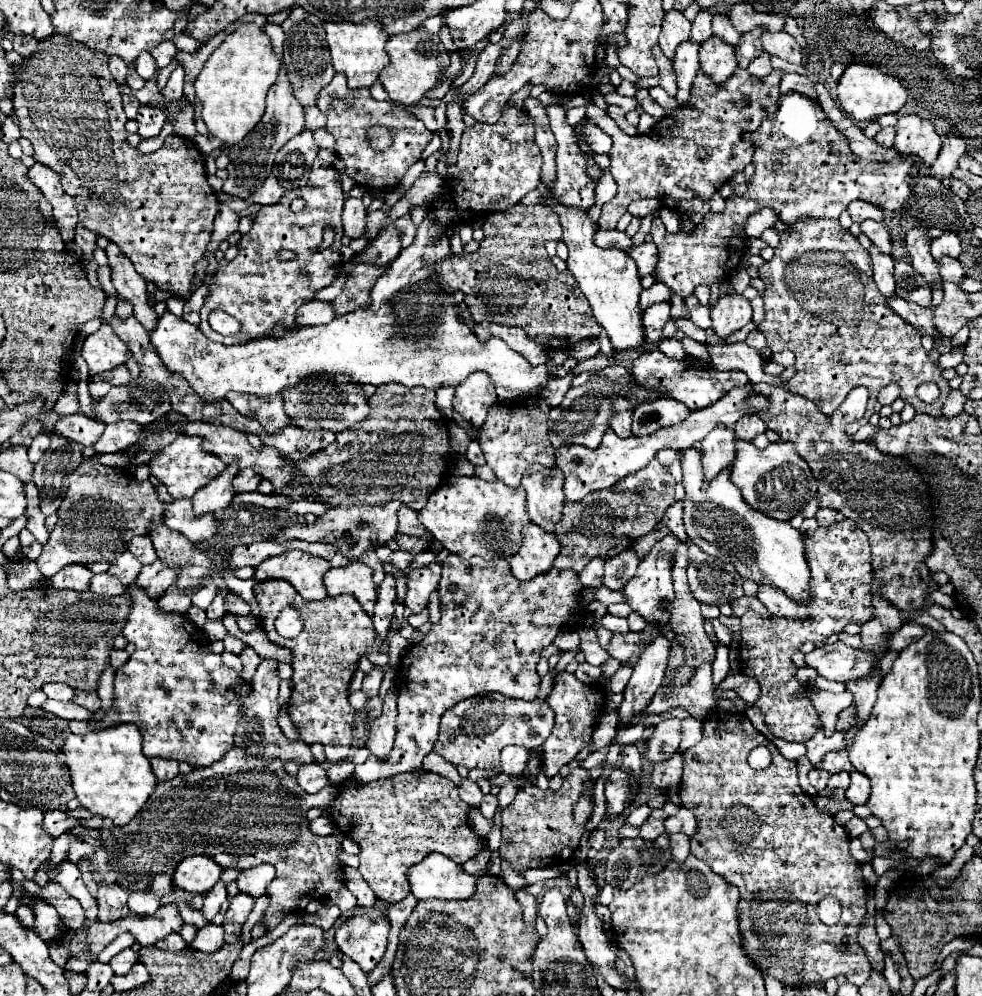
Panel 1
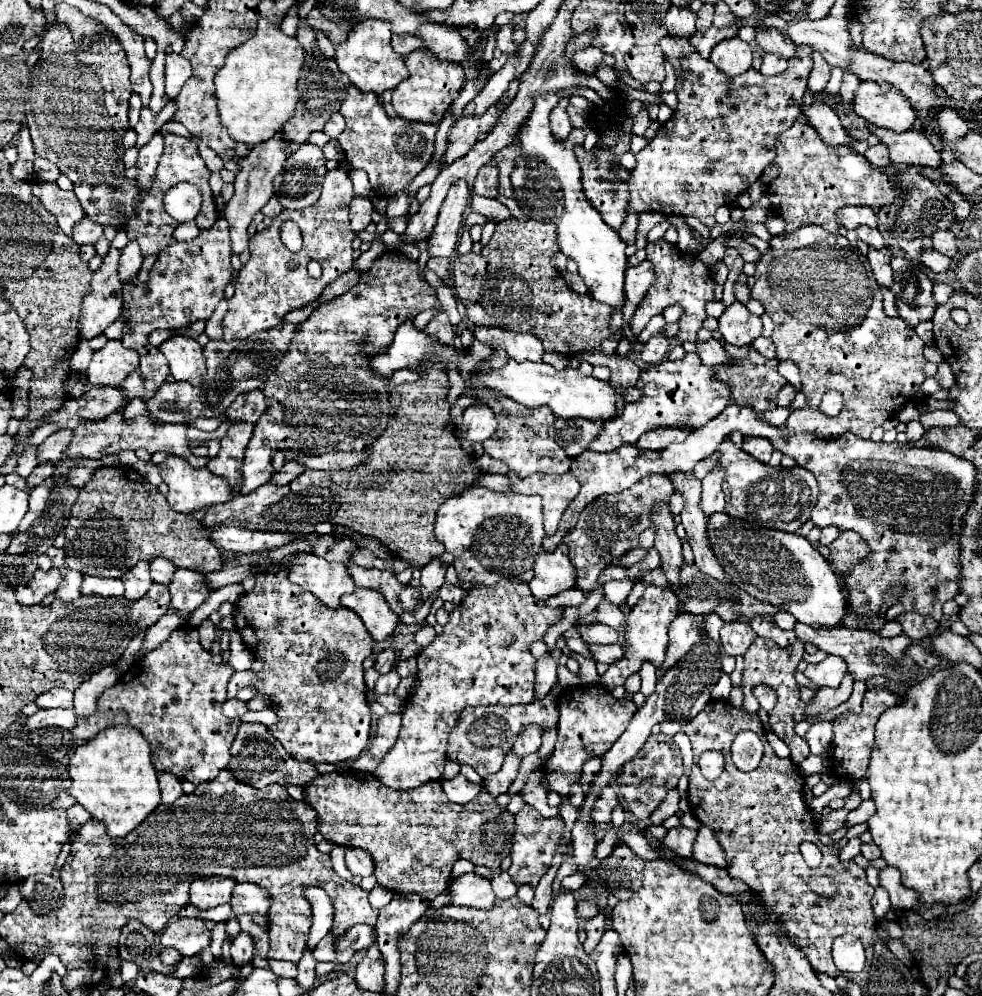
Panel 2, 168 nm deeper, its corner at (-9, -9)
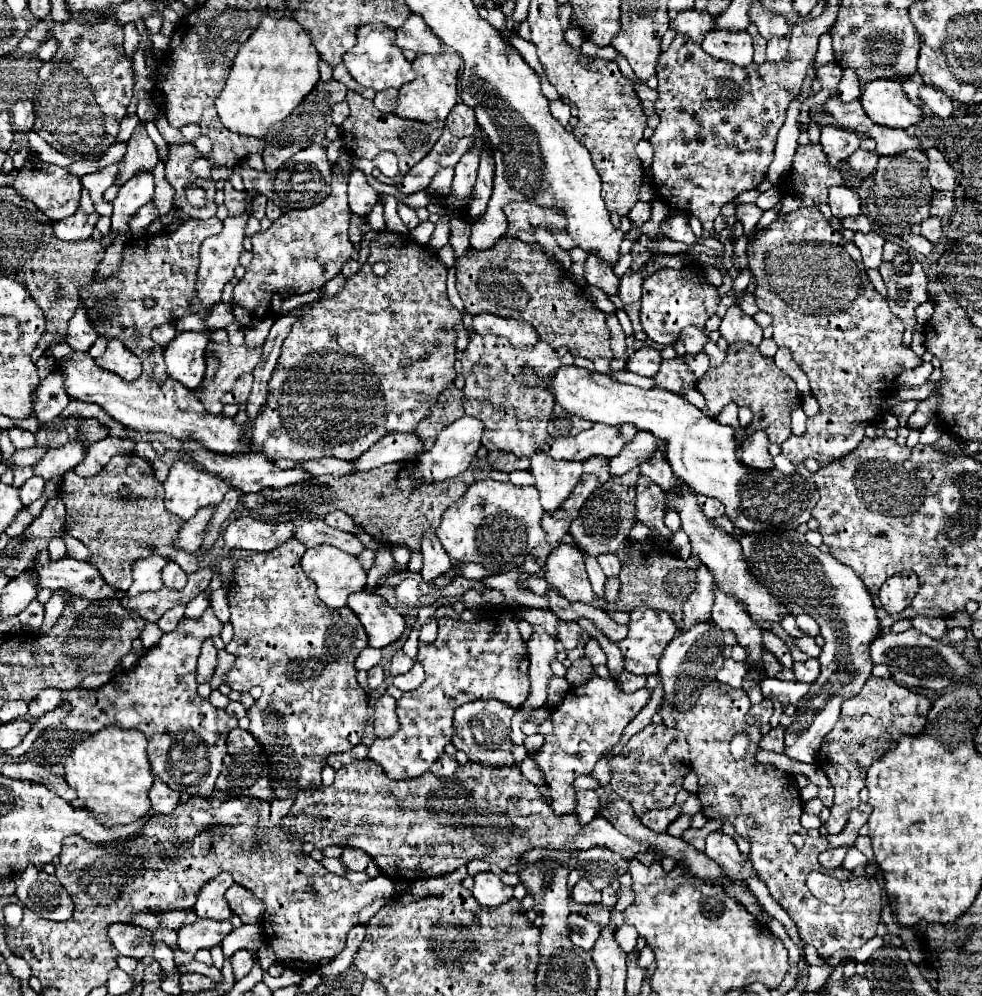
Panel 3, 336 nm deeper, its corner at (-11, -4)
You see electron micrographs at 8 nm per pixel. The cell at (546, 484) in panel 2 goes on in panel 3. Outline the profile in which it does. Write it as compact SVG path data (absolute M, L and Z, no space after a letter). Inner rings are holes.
M535 452L531 457L530 472L536 478L542 508L554 512L580 482L582 462L554 460L545 452Z

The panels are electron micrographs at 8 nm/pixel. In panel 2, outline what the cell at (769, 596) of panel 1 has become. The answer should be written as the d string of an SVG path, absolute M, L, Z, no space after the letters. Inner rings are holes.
M796 623L794 625L794 633L798 639L804 639L804 643L812 643L822 651L828 651L832 655L840 655L846 663L848 669L854 677L854 681L862 681L868 677L888 677L892 681L906 681L906 683L914 683L918 679L918 667L912 659L904 657L904 649L910 645L910 639L906 635L898 635L892 639L882 639L872 631L866 629L846 629L846 627L812 627L806 623Z

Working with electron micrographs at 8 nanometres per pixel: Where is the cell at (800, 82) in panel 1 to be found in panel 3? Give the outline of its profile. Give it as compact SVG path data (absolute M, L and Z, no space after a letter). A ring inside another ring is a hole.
M824 126L820 144L830 162L830 168L840 168L840 162L860 148L860 138L850 130Z

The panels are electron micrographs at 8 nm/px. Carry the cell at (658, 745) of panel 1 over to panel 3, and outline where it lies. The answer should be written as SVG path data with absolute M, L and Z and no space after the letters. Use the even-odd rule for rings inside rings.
M650 724L634 734L622 752L610 760L610 788L632 804L634 814L642 816L654 808L670 808L688 772L690 760L684 734L664 724Z

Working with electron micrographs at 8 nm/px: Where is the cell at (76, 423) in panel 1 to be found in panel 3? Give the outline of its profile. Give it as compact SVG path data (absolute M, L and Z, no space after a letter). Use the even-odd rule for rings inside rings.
M34 446L34 448L26 448L26 450L16 450L12 458L8 458L8 460L2 458L2 462L6 466L34 466L34 462L38 462L44 454L46 454L46 448Z

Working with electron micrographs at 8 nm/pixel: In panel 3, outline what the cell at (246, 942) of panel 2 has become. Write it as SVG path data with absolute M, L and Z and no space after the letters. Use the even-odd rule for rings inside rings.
M246 950L236 952L236 954L230 958L230 962L232 962L232 970L234 970L234 978L236 978L236 980L242 980L242 978L250 972L250 968L252 968L252 964L254 964L252 954L246 952Z

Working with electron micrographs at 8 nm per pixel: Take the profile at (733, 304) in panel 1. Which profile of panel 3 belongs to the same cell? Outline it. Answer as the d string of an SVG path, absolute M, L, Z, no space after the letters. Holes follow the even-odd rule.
M730 306L720 324L720 334L728 344L734 342L750 342L758 346L762 342L762 328L754 322L754 318L746 316L740 306Z

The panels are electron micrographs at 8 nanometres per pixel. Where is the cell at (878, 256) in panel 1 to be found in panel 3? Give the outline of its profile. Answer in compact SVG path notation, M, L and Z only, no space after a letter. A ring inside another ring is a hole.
M854 232L854 244L860 248L866 268L880 268L884 238L880 238L876 232L870 232L870 234Z

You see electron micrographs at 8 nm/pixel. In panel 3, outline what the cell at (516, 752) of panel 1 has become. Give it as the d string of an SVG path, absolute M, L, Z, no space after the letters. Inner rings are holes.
M532 626L532 636L526 642L528 646L528 658L530 658L530 696L522 704L522 710L526 712L526 720L522 726L524 734L536 734L538 724L532 720L532 714L536 712L538 706L546 704L546 690L548 690L548 680L554 676L550 670L550 662L556 658L556 640L542 628L542 626Z

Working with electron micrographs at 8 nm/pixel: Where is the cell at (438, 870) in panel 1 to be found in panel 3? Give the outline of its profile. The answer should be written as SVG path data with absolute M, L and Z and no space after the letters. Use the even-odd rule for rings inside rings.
M480 872L474 876L474 898L482 906L496 908L512 898L512 886L506 886L496 874L492 872Z

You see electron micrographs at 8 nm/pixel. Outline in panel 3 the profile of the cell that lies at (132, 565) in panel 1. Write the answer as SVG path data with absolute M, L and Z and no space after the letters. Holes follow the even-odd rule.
M150 556L144 560L138 560L132 566L132 574L134 574L134 582L128 588L126 596L138 596L142 592L150 592L150 590L160 590L164 586L162 582L162 568L170 562L170 558L158 558L158 556Z

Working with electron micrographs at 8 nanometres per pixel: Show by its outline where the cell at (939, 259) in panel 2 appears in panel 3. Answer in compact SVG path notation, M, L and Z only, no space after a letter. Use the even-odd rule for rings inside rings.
M904 232L902 236L900 236L904 242L908 242L916 252L920 252L920 254L930 254L932 252L932 244L924 238L924 236L920 236L920 234L914 234L914 232Z

